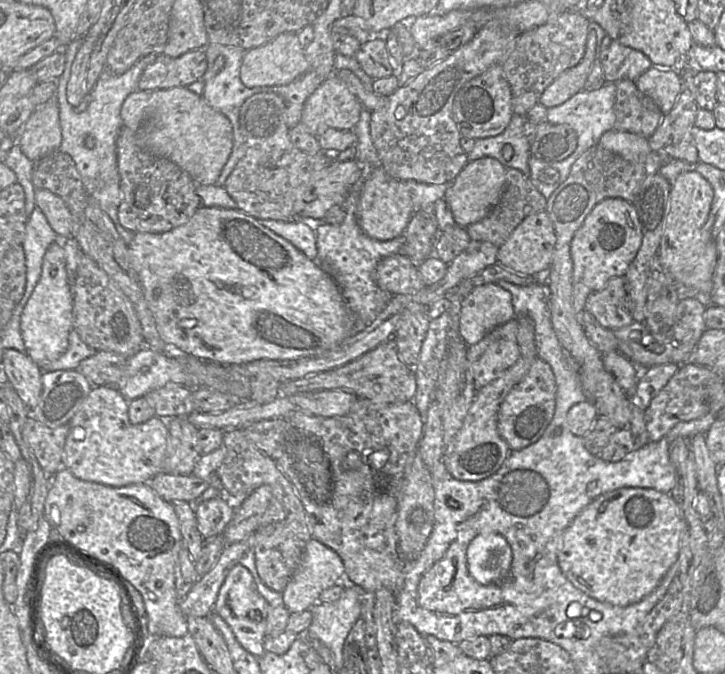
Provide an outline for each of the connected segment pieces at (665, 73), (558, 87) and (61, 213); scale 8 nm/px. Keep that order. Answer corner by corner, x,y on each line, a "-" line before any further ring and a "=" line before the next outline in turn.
652,65
636,79
635,84
665,115
672,110
684,89
685,78
677,69
657,68
=
589,29
586,50
581,61
560,74
542,93
538,103
546,108
559,106
584,90
584,84
595,61
596,33
=
35,188
35,204
45,215
59,240
71,238
72,216
61,198
47,190

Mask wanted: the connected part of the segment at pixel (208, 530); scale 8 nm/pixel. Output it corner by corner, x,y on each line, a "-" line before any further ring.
224,493
219,497
192,504
194,504
197,529
204,540
220,536
235,510

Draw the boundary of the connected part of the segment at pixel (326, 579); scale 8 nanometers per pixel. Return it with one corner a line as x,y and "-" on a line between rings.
317,539
307,543
302,560
292,579
282,592
283,602
290,613
300,613
318,602
320,594
345,579
345,567
341,557

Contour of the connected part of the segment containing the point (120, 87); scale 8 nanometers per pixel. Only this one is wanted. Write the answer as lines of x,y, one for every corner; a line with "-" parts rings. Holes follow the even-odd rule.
80,39
72,40
65,46
66,62
63,73
58,77
58,90
56,93
59,105
59,120
61,128
61,144
59,151
68,154
75,163
76,169
87,197
97,202
100,209
105,212
113,222
115,229
123,241
128,245
135,233
124,229
118,220
118,208
121,203
120,178
117,167
116,140
123,126
120,115
121,106
125,98
138,87
138,81
145,68
153,63
159,54
154,52
141,57
129,70
121,75
102,72
92,90
91,101
86,110
78,113
69,104
66,98
67,83
71,73
71,66
76,56
-
91,135
94,146
85,145
85,138

